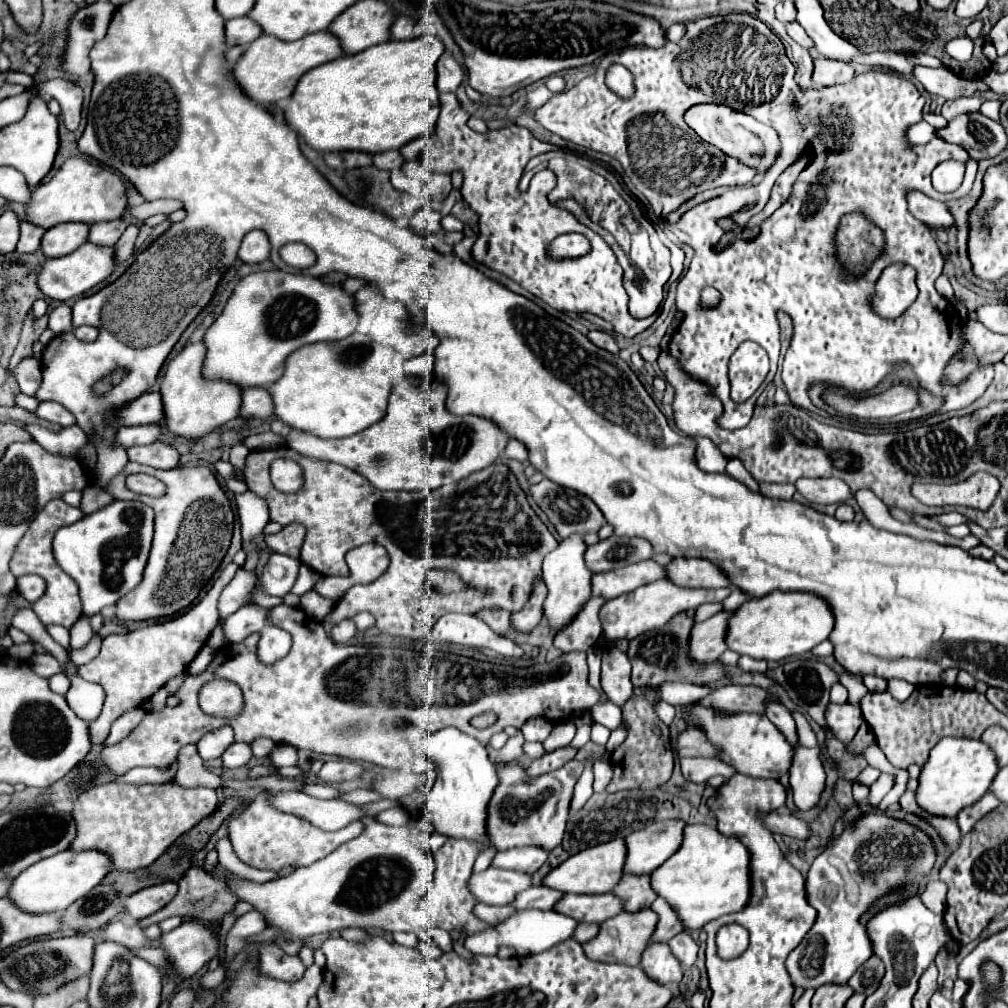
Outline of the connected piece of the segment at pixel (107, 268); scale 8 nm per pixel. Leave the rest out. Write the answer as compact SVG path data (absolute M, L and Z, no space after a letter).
M86 242L68 256L48 258L42 272L38 274L38 286L48 298L70 300L86 294L90 288L106 280L114 272L114 268L116 268L116 250L112 246L98 246L98 244Z

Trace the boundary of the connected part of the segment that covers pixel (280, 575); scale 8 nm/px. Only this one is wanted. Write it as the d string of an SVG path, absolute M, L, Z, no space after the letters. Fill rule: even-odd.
M270 554L268 558L268 564L264 566L264 574L262 574L262 586L268 594L272 596L286 596L296 578L298 578L298 568L300 568L300 562L286 556L286 554Z

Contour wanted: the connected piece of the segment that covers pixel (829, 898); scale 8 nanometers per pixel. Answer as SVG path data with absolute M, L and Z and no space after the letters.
M862 814L844 826L842 834L814 860L808 878L808 902L818 910L818 918L806 938L786 960L794 986L818 988L820 984L846 984L850 976L874 952L860 918L882 896L918 884L930 874L936 862L934 842L920 828L888 818L886 814Z

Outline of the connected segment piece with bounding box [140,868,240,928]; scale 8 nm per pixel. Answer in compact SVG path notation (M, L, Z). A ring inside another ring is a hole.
M190 868L186 872L186 876L182 878L182 888L178 890L176 898L170 904L166 904L162 910L158 910L156 914L140 920L140 926L146 928L148 924L162 922L162 920L166 920L170 916L182 916L182 918L192 916L192 918L208 918L208 920L222 918L224 914L228 914L236 906L236 902L240 902L240 900L234 898L234 892L230 890L230 884L224 878L212 876L212 874L208 874L204 870L198 870L198 868Z

